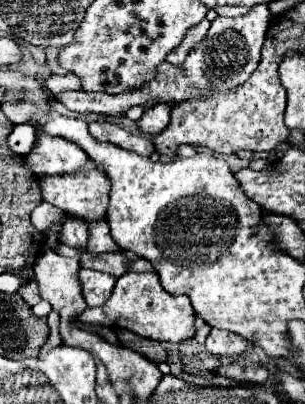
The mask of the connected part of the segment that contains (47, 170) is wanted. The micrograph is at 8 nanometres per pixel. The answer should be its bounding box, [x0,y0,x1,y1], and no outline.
[25,129,89,177]

